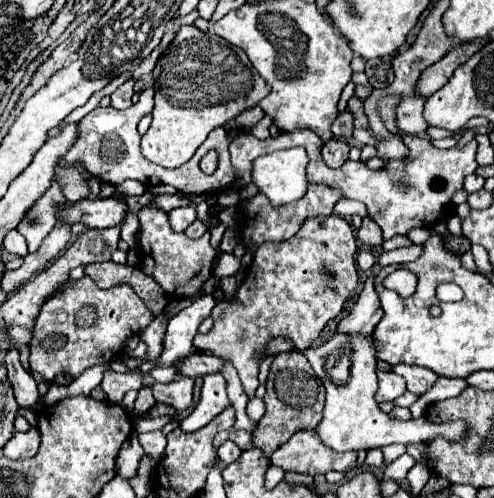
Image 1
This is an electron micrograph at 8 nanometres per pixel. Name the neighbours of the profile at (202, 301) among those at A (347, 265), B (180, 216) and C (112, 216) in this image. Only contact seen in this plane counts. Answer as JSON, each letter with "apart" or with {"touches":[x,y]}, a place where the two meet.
{"A":{"touches":[192,342]},"B":"apart","C":"apart"}

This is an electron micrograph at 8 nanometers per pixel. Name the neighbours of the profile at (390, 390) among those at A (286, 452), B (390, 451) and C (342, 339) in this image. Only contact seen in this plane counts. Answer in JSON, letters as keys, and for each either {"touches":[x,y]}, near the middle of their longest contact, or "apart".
{"A":"apart","B":"apart","C":{"touches":[377,386]}}

